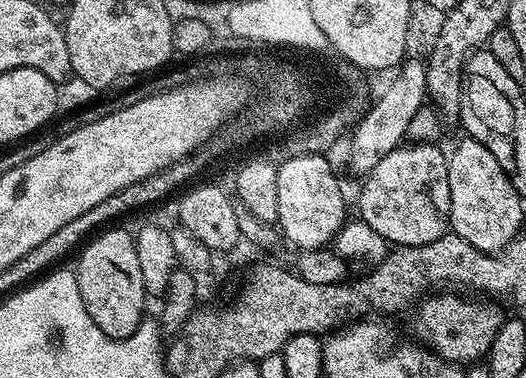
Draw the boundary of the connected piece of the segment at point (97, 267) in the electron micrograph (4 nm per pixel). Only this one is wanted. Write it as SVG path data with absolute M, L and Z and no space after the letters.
M112 226L93 235L79 249L80 261L74 265L74 271L79 293L82 294L82 302L86 306L86 314L90 314L90 318L94 318L94 326L98 326L98 330L102 330L102 334L106 334L110 338L124 340L127 336L132 336L134 330L138 330L140 321L145 319L144 300L146 301L146 293L142 282L142 270L138 267L138 254L133 233L116 227L120 226Z

